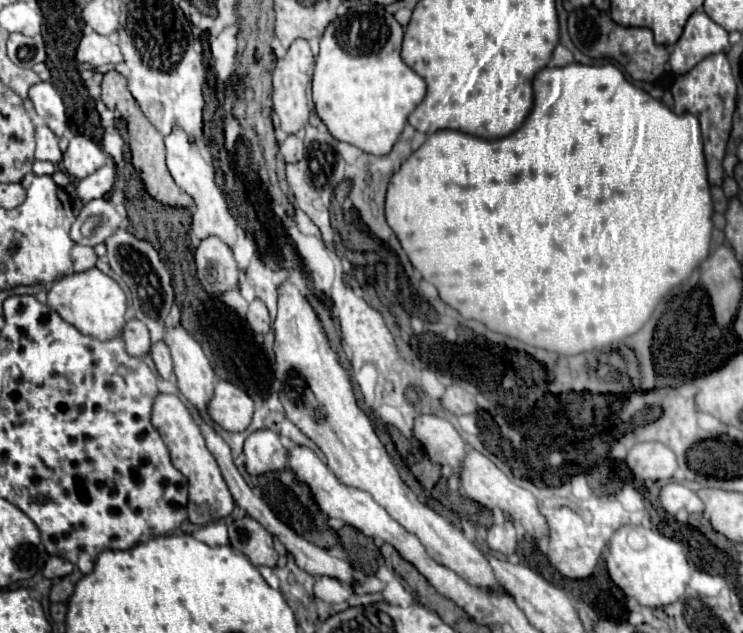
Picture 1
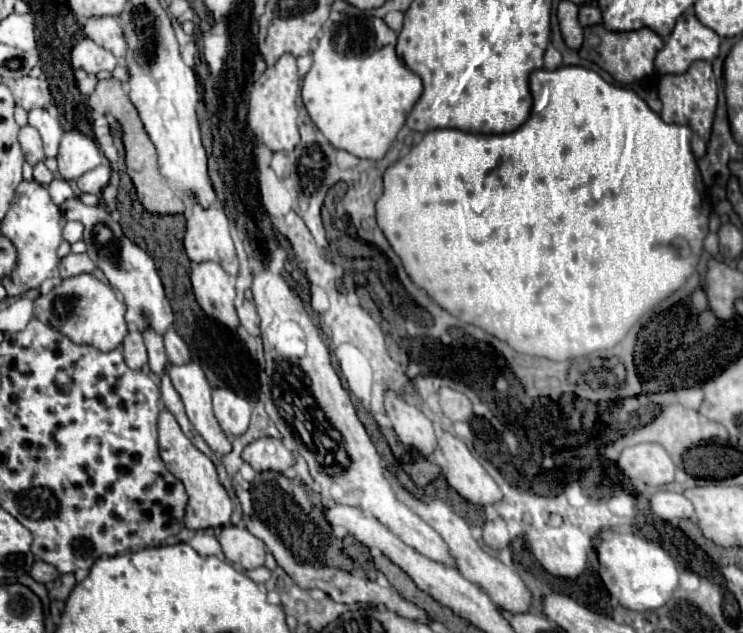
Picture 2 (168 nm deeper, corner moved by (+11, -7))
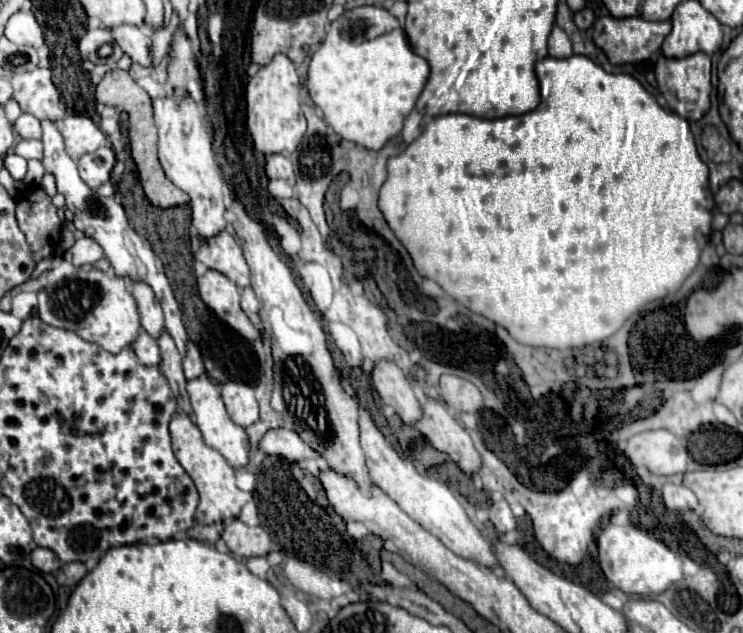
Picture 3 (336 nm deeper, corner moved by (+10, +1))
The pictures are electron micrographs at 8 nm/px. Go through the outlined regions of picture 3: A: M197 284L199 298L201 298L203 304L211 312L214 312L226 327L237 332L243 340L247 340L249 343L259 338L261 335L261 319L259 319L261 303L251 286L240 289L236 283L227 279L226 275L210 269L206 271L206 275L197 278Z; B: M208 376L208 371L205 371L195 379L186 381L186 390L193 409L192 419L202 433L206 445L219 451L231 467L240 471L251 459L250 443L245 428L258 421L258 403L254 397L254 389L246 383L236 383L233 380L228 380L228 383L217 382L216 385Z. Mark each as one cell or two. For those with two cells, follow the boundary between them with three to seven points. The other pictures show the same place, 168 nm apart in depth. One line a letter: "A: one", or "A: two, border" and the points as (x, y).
A: two, border (240, 289), (241, 310), (259, 329)
B: two, border (220, 383), (220, 398), (225, 411), (237, 424), (244, 428)

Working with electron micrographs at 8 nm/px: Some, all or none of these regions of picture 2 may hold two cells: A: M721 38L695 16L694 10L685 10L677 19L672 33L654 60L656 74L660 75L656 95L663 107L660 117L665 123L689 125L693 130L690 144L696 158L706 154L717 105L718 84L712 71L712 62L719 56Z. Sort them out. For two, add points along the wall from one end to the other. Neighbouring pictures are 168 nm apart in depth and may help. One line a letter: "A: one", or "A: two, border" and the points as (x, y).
A: two, border (711, 62), (699, 59), (694, 61), (683, 72), (677, 74), (665, 73), (660, 76)

